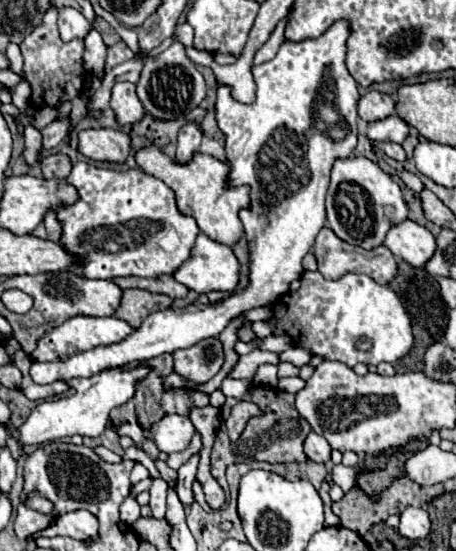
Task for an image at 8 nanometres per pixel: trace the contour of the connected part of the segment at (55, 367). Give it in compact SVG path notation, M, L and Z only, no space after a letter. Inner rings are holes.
M337 21L329 27L321 37L291 43L285 41L275 55L275 59L255 65L253 77L257 83L257 101L253 105L243 105L231 97L231 87L217 89L217 123L219 129L225 133L225 151L227 163L231 165L229 185L251 185L251 207L239 213L245 225L245 237L249 241L251 251L251 285L243 293L233 293L231 297L213 303L213 305L187 305L183 309L165 309L151 313L133 335L125 341L97 347L85 353L71 355L67 361L53 361L53 363L39 363L33 361L29 375L35 383L53 383L53 381L69 381L75 377L91 377L93 373L101 373L101 369L121 367L129 361L143 361L153 359L163 353L173 353L183 347L191 347L205 337L217 337L227 323L243 311L253 307L277 303L281 295L289 291L289 283L303 275L301 261L309 253L315 243L317 233L325 225L325 193L329 187L329 173L337 159L345 159L353 155L357 145L357 101L359 91L355 79L349 75L345 67L345 41L349 37L347 21Z

